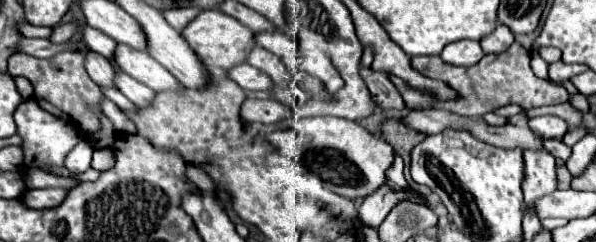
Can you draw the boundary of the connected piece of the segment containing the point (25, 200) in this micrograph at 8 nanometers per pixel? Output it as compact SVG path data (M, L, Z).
M65 187L61 189L27 189L21 195L21 203L29 209L51 209L51 207L59 207L65 197L67 197Z

